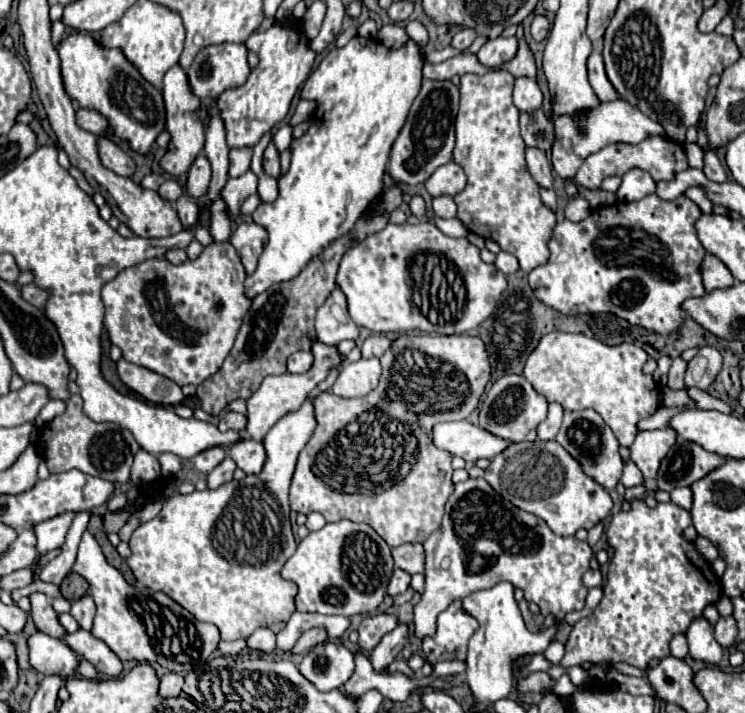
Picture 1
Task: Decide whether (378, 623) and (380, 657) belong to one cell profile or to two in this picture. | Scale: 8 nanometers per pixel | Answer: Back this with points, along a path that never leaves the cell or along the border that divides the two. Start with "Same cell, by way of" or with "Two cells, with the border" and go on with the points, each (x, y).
Two cells, with the border (369, 655), (375, 649), (375, 646), (379, 644), (381, 638), (383, 638), (385, 634), (391, 632), (391, 630), (394, 630), (400, 623)

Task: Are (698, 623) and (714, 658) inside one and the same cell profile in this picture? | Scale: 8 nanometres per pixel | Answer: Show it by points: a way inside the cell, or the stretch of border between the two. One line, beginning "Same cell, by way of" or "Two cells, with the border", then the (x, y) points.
Same cell, by way of (708, 653)

